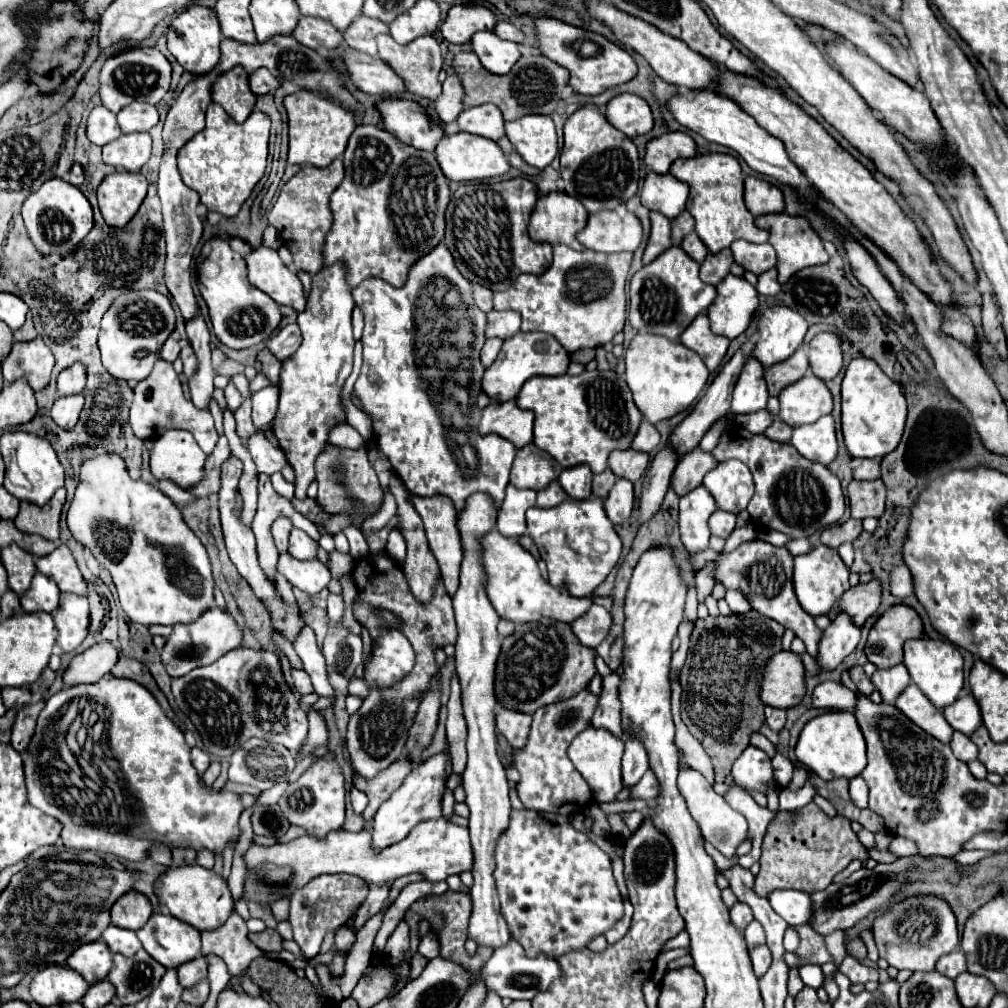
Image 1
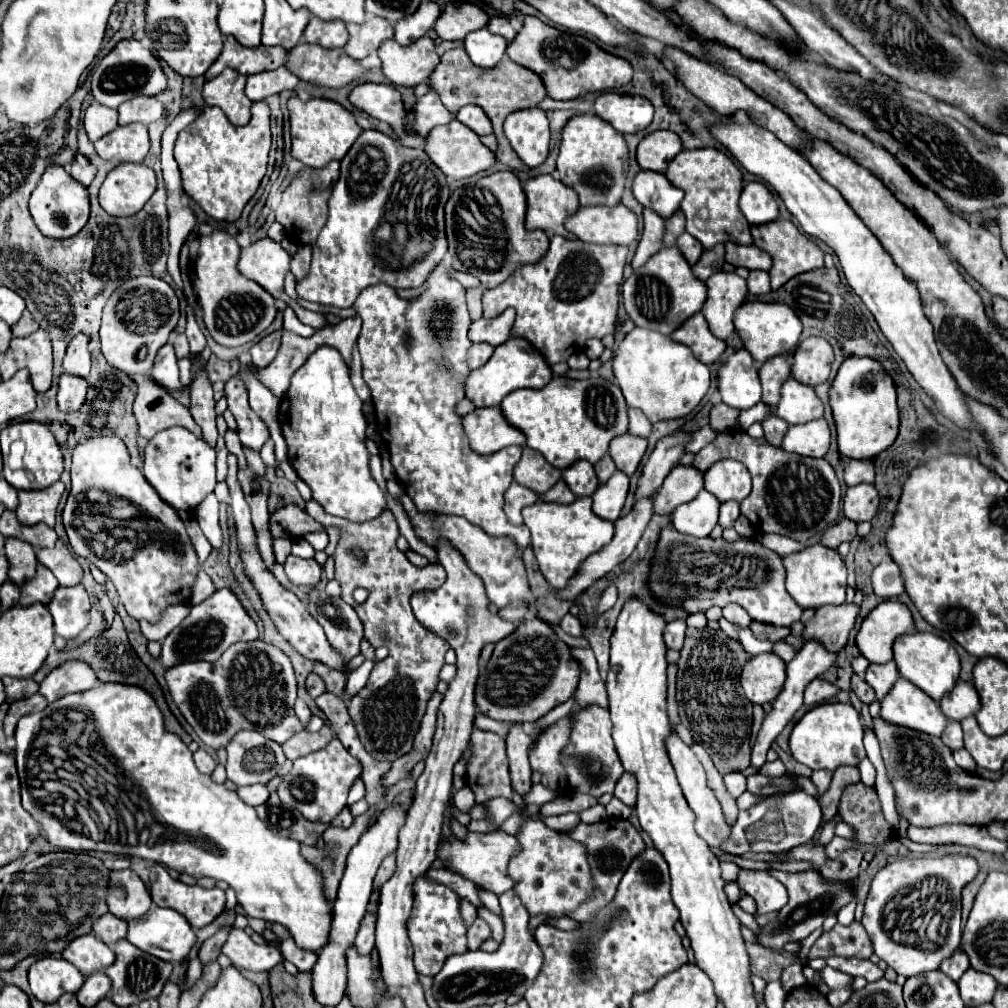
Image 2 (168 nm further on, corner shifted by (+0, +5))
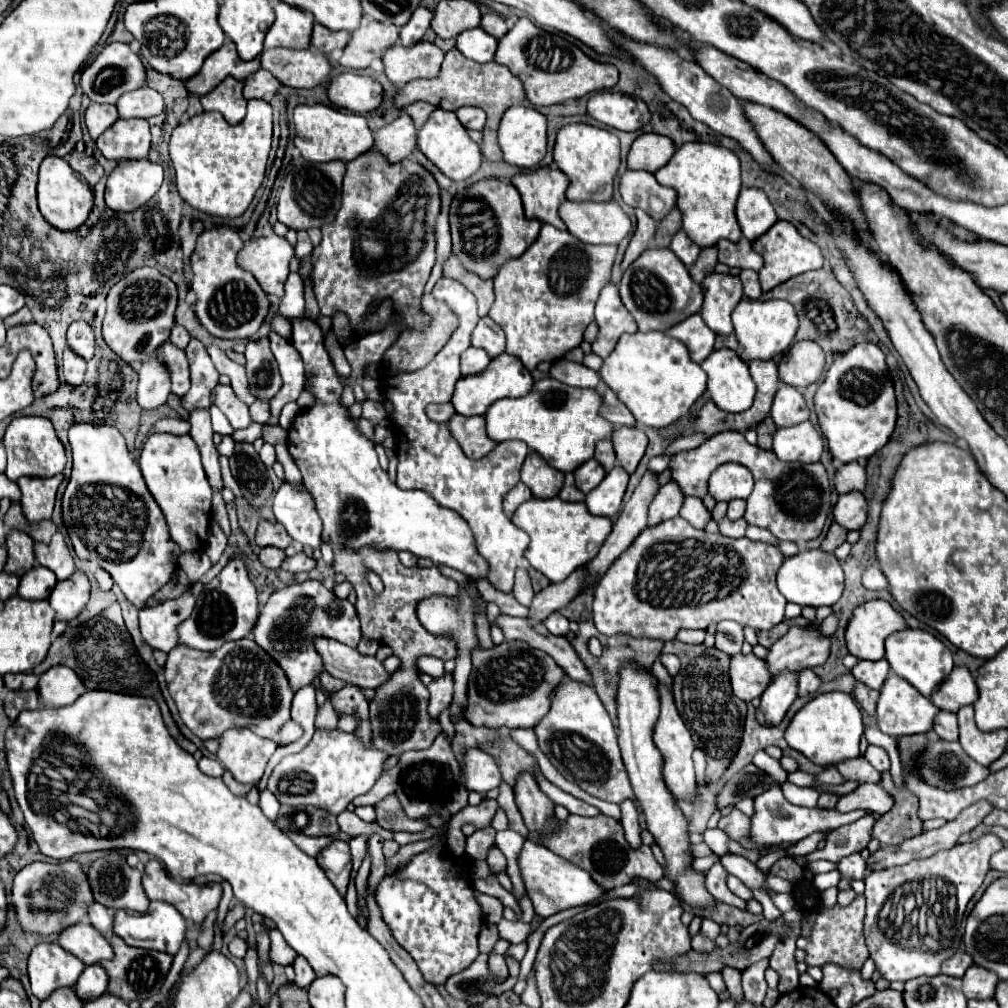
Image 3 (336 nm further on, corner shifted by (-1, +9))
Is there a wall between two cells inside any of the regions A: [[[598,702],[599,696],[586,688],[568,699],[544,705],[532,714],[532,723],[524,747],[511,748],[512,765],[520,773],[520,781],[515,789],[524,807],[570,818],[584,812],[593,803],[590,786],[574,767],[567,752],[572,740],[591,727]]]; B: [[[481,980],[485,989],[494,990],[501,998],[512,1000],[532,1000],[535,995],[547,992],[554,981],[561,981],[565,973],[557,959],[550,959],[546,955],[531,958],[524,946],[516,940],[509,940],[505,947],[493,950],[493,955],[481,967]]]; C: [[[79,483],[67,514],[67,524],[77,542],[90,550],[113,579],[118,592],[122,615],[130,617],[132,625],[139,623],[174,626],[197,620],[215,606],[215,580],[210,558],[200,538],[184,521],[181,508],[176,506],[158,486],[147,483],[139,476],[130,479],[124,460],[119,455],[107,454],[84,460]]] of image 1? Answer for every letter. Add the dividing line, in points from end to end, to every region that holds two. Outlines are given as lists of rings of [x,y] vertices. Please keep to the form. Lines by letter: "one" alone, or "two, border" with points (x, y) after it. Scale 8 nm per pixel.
A: one
B: one
C: one

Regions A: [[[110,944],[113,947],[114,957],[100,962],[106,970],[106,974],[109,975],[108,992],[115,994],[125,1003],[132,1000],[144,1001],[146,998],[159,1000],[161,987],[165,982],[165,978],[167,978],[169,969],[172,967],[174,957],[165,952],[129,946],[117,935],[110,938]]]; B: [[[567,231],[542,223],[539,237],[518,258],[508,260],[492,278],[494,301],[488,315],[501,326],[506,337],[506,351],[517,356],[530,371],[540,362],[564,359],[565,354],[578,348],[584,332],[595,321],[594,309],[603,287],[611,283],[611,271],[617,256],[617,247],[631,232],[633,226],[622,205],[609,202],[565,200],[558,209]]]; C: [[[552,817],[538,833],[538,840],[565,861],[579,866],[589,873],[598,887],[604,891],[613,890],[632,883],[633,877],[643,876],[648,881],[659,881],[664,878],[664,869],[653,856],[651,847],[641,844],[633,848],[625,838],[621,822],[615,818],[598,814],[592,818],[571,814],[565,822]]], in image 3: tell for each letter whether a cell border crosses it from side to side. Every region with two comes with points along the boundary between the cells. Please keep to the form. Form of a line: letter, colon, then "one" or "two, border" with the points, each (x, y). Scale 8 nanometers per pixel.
A: one
B: two, border (567, 231), (587, 243), (610, 243), (617, 245)
C: one

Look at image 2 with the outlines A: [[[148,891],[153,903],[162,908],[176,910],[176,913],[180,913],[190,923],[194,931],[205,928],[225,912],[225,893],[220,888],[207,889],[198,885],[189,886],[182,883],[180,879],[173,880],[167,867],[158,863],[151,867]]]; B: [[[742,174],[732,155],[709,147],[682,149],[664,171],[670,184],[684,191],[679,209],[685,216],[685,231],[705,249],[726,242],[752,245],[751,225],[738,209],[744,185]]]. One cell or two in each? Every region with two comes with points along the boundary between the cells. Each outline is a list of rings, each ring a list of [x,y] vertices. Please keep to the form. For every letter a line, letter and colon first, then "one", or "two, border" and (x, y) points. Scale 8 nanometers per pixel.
A: one
B: one

